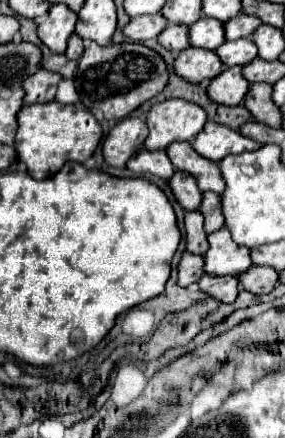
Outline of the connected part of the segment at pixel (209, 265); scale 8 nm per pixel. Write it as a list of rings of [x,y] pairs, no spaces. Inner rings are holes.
[[[221,228],[207,236],[209,250],[203,256],[205,266],[203,270],[211,276],[237,276],[243,270],[251,268],[251,256],[249,250],[243,246],[235,246],[231,242],[231,234],[227,234],[227,228]]]

